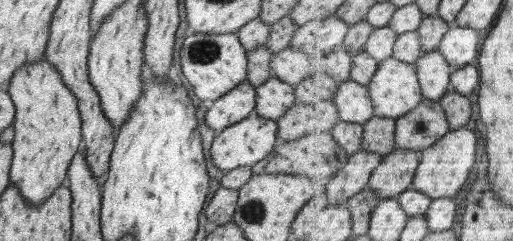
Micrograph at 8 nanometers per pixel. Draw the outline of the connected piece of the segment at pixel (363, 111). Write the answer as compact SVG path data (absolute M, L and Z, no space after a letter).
M355 80L341 84L335 102L341 110L342 121L366 124L378 116L370 86Z

